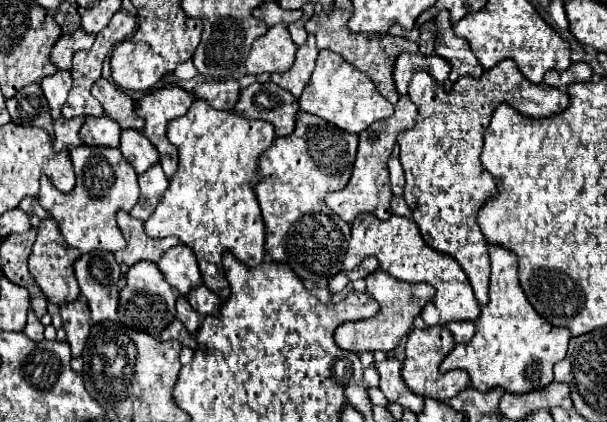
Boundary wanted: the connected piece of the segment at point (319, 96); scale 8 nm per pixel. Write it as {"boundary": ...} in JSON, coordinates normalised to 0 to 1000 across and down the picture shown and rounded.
{"boundary":[[[527,118],[514,185],[491,242],[501,265],[527,275],[547,289],[550,299],[563,303],[567,313],[580,313],[580,318],[593,318],[610,294],[649,270],[646,246],[619,213],[613,190],[547,118]]]}

